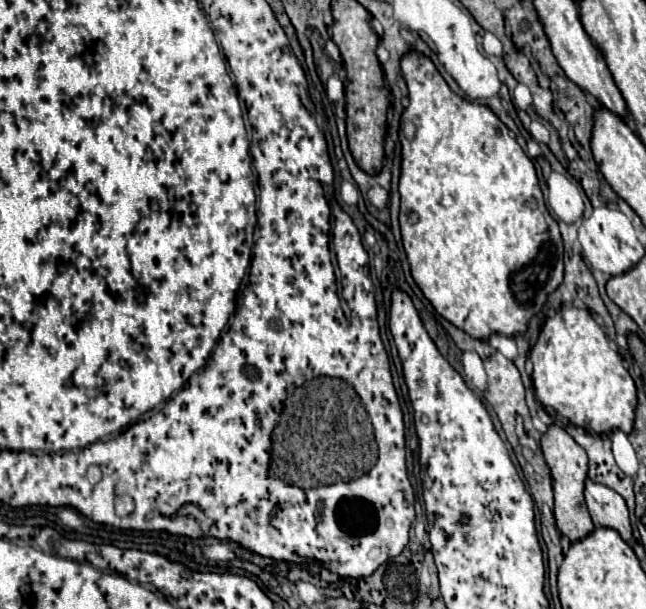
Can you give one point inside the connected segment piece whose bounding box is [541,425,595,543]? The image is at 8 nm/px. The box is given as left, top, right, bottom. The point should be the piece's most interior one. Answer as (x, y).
(568, 464)

